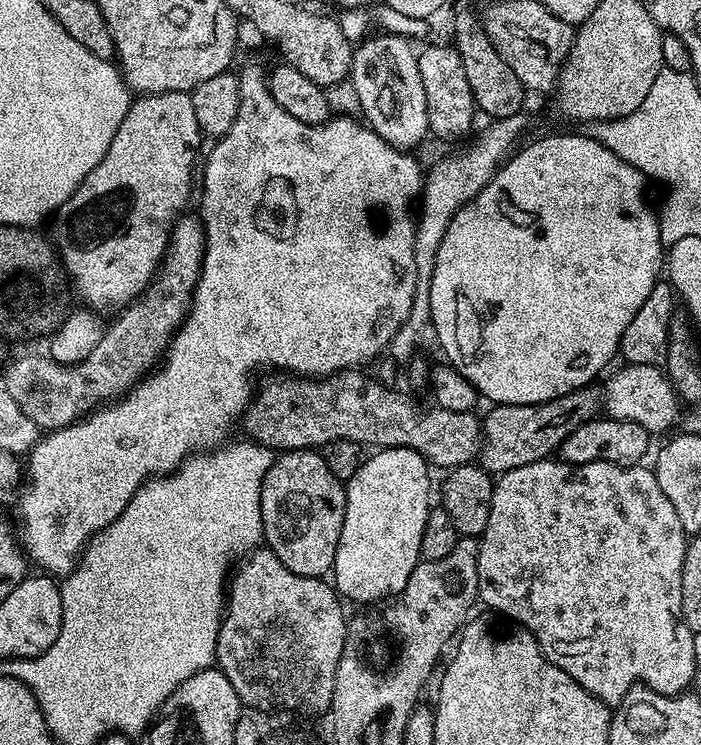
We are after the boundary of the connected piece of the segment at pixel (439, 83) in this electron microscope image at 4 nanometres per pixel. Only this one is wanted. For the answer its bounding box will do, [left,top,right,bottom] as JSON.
[416,44,478,140]

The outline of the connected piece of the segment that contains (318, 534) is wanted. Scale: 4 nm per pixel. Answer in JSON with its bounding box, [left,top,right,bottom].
[262,448,346,577]

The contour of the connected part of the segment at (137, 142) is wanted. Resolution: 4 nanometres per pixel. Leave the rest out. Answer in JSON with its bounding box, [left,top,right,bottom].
[50,92,202,310]

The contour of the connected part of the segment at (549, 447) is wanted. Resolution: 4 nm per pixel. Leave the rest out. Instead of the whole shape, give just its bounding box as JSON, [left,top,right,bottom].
[479,386,602,474]

